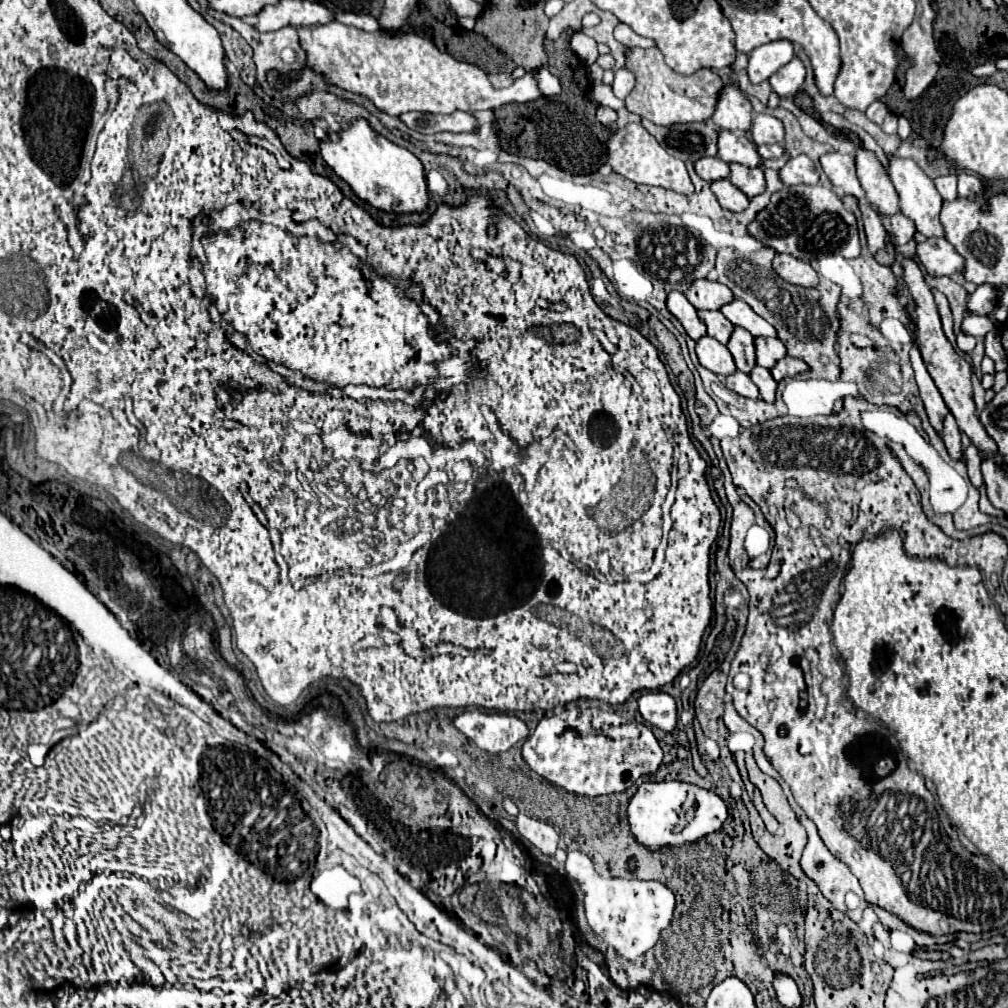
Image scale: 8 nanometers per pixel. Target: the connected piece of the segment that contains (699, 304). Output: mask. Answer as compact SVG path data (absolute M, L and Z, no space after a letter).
M695 279L685 291L685 297L695 309L719 309L735 299L727 285L709 279Z

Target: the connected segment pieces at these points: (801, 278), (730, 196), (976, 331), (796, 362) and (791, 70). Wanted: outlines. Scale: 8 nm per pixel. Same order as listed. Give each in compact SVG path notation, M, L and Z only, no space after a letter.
M787 253L775 255L773 269L781 279L785 279L793 285L799 285L799 287L815 287L819 283L815 269L807 261L795 259L793 255L787 255Z
M729 179L711 181L711 191L715 193L723 209L743 211L749 205L749 199L745 197L745 193L741 193L741 189L737 189Z
M969 315L965 317L965 321L961 323L961 331L967 335L973 335L977 339L985 337L989 331L993 331L995 325L989 317L979 317L979 315Z
M787 355L781 361L777 361L777 365L773 365L773 369L769 369L769 371L771 371L771 375L773 375L775 381L781 381L781 379L797 375L797 373L801 373L805 369L807 369L807 365L801 359L795 359L795 357Z
M795 57L793 61L789 61L787 65L783 65L775 75L771 75L769 83L771 89L779 95L779 97L787 97L793 99L795 93L801 89L805 81L805 67L803 63Z

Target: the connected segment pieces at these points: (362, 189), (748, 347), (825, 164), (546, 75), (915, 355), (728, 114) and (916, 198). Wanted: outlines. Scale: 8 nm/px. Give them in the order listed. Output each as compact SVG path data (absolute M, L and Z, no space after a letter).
M365 119L343 127L337 143L321 141L325 163L351 187L351 191L371 207L385 213L425 213L429 209L429 191L423 163L407 149L377 135Z
M733 327L733 337L727 341L727 349L735 359L735 365L739 371L749 373L755 365L755 347L753 347L753 335L741 327Z
M827 153L821 157L821 167L833 187L841 195L853 195L857 199L865 197L865 191L861 189L861 183L855 175L855 155L853 153Z
M541 67L541 69L535 69L533 71L533 75L537 77L537 81L539 81L539 89L541 89L541 93L543 95L555 95L555 93L559 93L561 91L561 85L559 85L559 79L557 77L553 77L551 73L549 73L549 69L547 67Z
M913 345L913 349L911 349L911 363L913 363L915 379L917 379L917 385L919 385L919 395L923 399L927 417L929 417L933 429L937 431L937 435L941 435L945 413L949 413L949 407L945 405L945 401L943 401L943 397L941 397L935 381L931 379L929 371L927 371L923 359L921 359L921 353L919 353L917 345Z
M729 83L717 95L717 109L711 117L717 127L727 131L749 131L751 129L751 103L745 93Z
M887 155L887 175L893 181L893 187L899 193L899 205L901 213L909 217L917 231L925 237L943 237L943 227L939 223L939 211L941 211L941 195L937 193L933 181L925 175L925 171L913 161L913 159L901 159L895 155Z

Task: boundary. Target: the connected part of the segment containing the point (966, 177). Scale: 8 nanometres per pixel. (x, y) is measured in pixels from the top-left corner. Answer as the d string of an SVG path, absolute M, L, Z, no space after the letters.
M961 171L957 175L957 189L959 189L959 195L961 197L975 197L979 193L983 193L983 187L981 187L981 179L973 173L965 173Z

